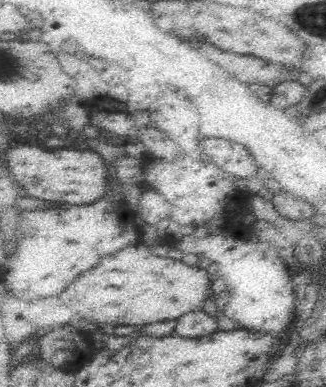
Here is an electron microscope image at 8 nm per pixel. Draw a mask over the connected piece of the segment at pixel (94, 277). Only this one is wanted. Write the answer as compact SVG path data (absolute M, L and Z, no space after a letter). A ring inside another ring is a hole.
M125 247L105 255L93 269L81 273L61 292L60 299L85 319L113 325L149 325L197 311L211 293L209 275L205 269L189 267L167 257L147 259L145 247Z

